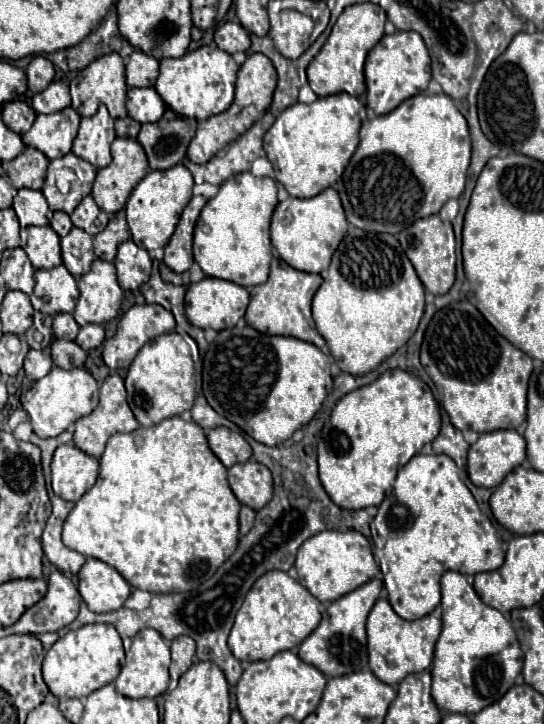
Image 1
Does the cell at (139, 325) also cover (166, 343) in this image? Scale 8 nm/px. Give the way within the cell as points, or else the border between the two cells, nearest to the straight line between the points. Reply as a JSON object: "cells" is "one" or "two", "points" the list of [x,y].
{"cells":"two","points":[[125,371],[129,369],[139,350],[148,341],[154,340],[157,336],[161,336],[161,334],[175,331]]}

